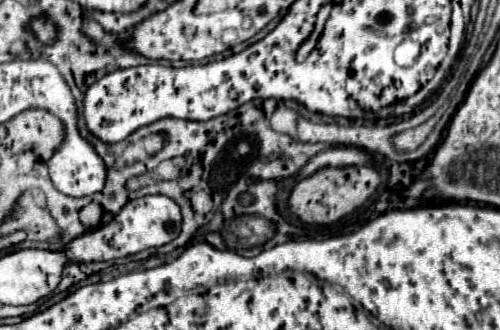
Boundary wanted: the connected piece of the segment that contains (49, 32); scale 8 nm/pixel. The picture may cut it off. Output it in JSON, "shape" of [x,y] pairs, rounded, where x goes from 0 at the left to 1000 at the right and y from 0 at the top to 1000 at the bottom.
{"shape":[[[80,55],[80,61],[64,61],[60,85],[72,97],[72,109],[76,109],[88,133],[100,133],[100,127],[112,121],[112,85],[108,85],[96,61],[88,61],[88,55]]]}

